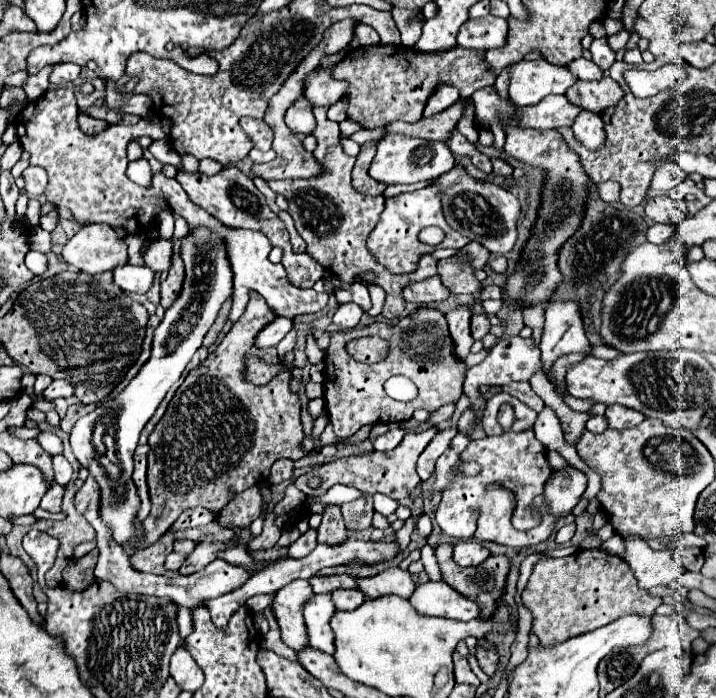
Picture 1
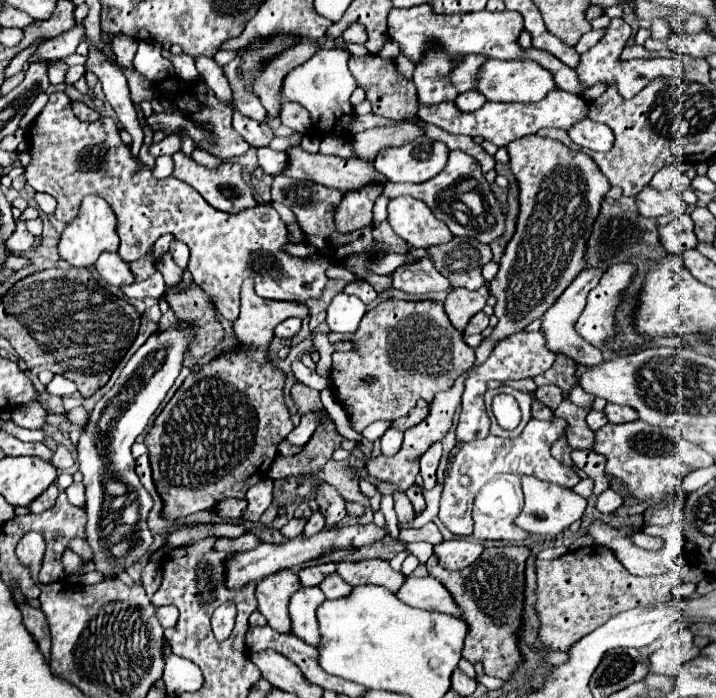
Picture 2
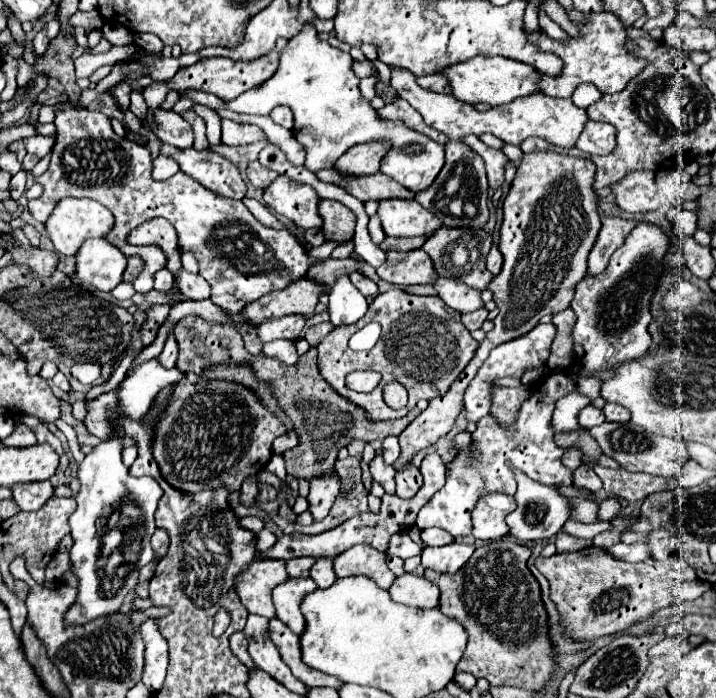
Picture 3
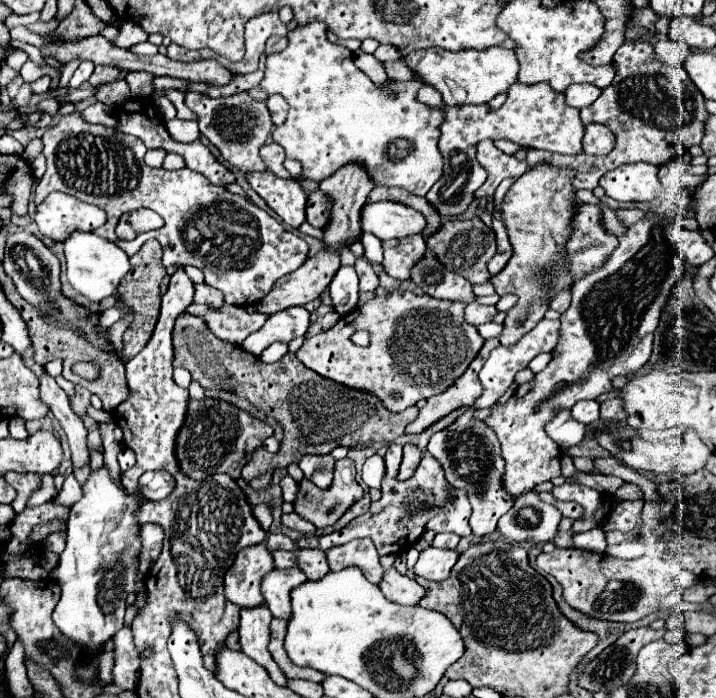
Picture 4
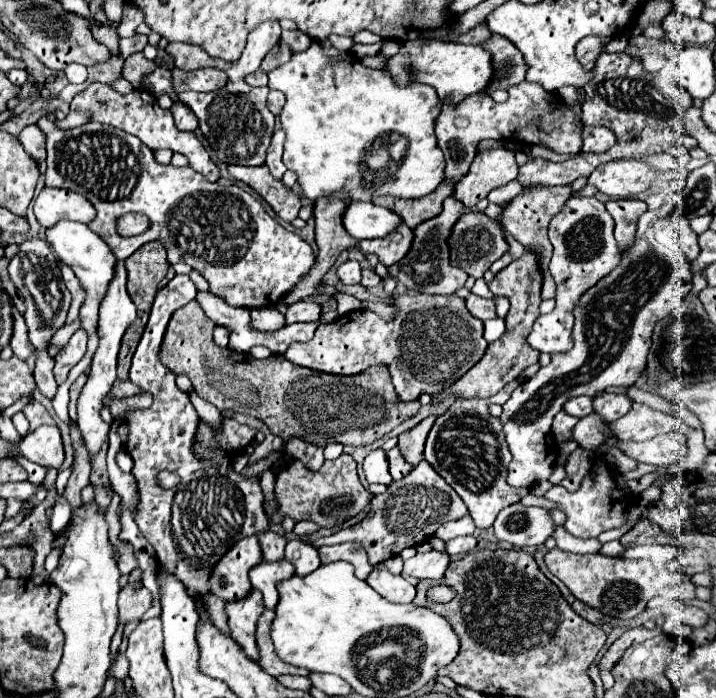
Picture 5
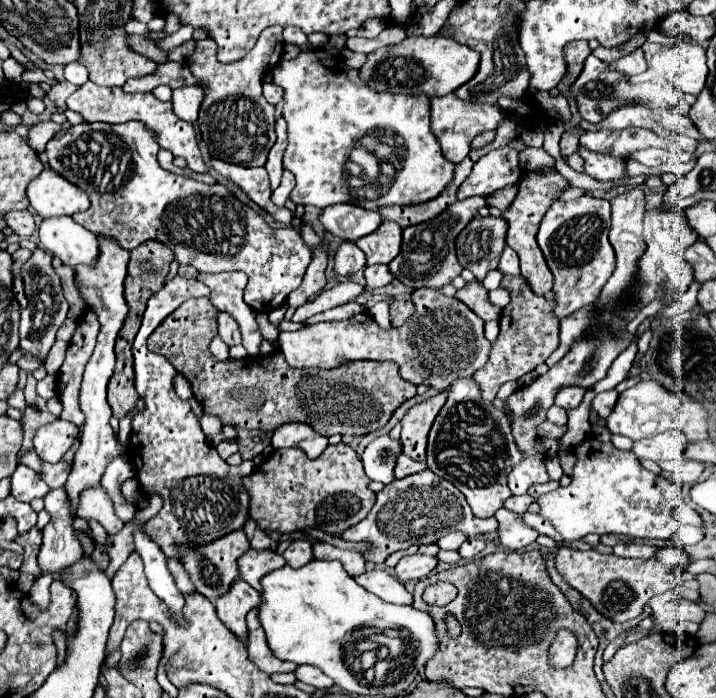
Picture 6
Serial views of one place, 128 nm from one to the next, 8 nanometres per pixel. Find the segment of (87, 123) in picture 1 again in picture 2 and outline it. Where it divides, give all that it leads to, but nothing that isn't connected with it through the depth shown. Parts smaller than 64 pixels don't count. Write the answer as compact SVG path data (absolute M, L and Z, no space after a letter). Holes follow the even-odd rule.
M74 100L74 102L72 102L72 110L74 110L74 114L76 114L80 120L84 120L84 122L92 122L92 120L98 120L98 118L100 118L100 114L98 114L96 110L92 110L90 106L86 106L86 104L80 102L80 100Z

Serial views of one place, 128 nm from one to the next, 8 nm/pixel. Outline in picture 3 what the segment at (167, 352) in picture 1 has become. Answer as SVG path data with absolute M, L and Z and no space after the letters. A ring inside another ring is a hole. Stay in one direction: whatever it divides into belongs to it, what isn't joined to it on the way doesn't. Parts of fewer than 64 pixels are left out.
M156 358L144 362L120 382L116 414L120 416L120 412L124 412L132 418L140 418L152 406L156 392L160 392L160 388L168 384L176 384L180 378L182 374L178 368L166 370L158 364ZM118 422L118 428L120 428L120 432L116 438L110 438L110 440L98 444L78 466L78 480L82 486L76 496L78 508L70 516L70 534L74 538L74 546L70 548L70 572L78 578L78 596L76 596L76 602L64 614L66 626L84 626L100 616L118 612L124 598L128 596L128 592L138 588L140 566L148 564L154 558L154 552L150 548L150 536L156 530L154 512L156 512L158 500L162 498L162 488L152 476L142 476L142 478L128 476L128 468L122 464L122 456L120 456L122 438L124 438L120 422ZM124 502L134 502L146 514L146 536L142 540L142 550L138 552L138 560L134 562L134 568L128 572L128 578L120 580L118 584L108 578L102 578L102 582L100 582L100 578L96 574L96 562L98 562L98 556L102 550L102 538L106 534L106 524L108 524L108 518L112 516L114 508L118 508Z

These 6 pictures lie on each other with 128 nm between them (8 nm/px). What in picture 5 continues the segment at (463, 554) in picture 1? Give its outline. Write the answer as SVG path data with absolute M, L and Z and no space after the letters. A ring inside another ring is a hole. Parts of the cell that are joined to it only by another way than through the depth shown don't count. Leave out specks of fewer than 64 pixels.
M430 550L426 554L416 554L408 560L404 560L404 576L412 576L412 578L438 578L444 576L444 570L450 562L448 554L440 554L436 550Z

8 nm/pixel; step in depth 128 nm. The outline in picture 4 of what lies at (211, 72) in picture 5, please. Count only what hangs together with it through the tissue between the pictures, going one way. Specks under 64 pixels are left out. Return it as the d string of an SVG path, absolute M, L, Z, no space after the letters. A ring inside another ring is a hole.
M262 53L260 56L260 67L256 72L252 74L246 74L246 76L234 76L228 84L224 86L216 86L216 84L208 84L208 82L188 82L188 90L194 90L194 92L204 92L204 94L210 94L210 96L230 96L234 92L242 92L242 90L248 90L252 86L258 86L264 77L266 54Z

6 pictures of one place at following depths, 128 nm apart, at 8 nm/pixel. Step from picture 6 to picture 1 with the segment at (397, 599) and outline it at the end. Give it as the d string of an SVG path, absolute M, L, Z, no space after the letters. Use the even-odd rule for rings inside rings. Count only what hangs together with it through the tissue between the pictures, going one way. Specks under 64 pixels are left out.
M430 580L424 584L416 584L416 592L412 592L410 596L410 604L420 614L454 618L462 622L478 618L478 612L480 612L476 602L460 596L444 580L438 580L438 582Z

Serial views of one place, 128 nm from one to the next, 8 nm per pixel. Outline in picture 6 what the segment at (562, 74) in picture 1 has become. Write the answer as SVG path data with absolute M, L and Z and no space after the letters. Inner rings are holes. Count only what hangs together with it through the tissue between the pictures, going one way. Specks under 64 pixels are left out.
M408 36L398 44L378 48L376 52L366 54L364 66L358 70L360 78L368 84L368 88L376 92L390 94L406 94L406 96L444 96L456 90L460 84L468 82L472 74L476 74L480 54L472 48L458 44L452 38L444 36Z

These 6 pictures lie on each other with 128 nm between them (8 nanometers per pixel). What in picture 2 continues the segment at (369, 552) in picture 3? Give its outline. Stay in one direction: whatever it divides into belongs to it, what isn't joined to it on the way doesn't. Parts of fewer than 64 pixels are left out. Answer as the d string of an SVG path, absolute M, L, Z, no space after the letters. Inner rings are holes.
M372 558L372 560L358 560L358 562L338 562L336 572L350 584L378 584L388 588L390 592L398 592L400 584L404 582L402 572L394 572L388 560Z

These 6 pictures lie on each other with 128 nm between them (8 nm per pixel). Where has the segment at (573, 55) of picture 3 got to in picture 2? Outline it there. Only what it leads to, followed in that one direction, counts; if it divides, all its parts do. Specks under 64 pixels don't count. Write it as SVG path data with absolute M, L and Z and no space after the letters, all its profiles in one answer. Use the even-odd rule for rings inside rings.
M612 18L606 26L604 36L596 46L592 46L588 52L580 54L580 64L576 66L576 74L582 86L594 86L604 82L606 86L616 86L618 94L622 98L632 98L636 92L644 88L650 80L656 76L680 76L682 78L682 62L672 58L650 58L650 60L622 60L620 54L628 42L630 26L622 18Z

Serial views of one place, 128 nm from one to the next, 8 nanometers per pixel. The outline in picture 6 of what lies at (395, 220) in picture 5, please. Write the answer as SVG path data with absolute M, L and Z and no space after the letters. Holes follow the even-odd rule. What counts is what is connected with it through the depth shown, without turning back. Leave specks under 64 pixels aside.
M332 204L320 212L320 224L332 236L344 240L358 240L380 226L382 218L378 214L378 210L368 212L352 204Z

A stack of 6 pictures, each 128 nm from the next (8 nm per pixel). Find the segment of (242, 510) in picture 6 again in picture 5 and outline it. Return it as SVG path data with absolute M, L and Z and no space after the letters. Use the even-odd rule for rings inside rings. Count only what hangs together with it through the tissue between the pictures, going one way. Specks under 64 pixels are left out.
M174 276L162 290L158 290L130 368L130 382L144 392L150 392L154 402L146 410L128 412L124 422L130 428L126 450L134 460L132 474L140 494L134 520L156 550L156 558L168 572L176 574L186 584L188 594L204 594L208 592L212 564L216 564L234 542L268 530L270 522L264 512L264 494L258 476L246 478L233 471L230 458L226 456L222 462L216 462L204 460L194 452L200 418L188 400L188 394L176 386L176 374L158 360L160 340L170 316L194 298L196 286L190 276ZM162 470L178 474L182 482L172 490L164 490L156 480Z

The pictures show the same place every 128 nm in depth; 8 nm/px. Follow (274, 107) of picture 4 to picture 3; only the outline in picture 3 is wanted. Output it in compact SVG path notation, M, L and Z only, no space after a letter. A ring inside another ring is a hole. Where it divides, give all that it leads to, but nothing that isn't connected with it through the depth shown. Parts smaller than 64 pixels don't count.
M276 106L272 112L270 112L270 118L276 122L276 124L280 124L280 126L284 126L284 128L292 128L292 124L294 124L294 118L292 118L292 110L288 108L288 106Z

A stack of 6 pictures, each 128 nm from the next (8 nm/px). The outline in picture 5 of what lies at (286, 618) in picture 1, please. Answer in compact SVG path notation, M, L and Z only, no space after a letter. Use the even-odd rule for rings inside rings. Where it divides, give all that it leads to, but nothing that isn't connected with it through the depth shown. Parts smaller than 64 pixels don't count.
M248 536L236 542L212 568L208 584L210 592L224 602L240 600L248 594L250 580L248 570L262 560L262 552L256 536Z

